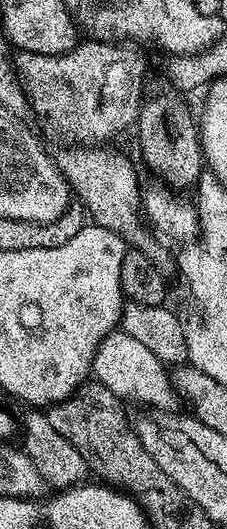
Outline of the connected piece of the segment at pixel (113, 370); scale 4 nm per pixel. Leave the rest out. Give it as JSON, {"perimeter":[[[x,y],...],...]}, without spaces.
{"perimeter":[[[114,330],[96,344],[90,371],[95,382],[106,385],[106,389],[110,389],[110,393],[114,393],[122,401],[133,399],[134,402],[144,403],[140,405],[147,405],[157,411],[171,411],[177,406],[175,403],[178,403],[178,392],[172,385],[165,364],[154,357],[154,353],[146,349],[146,345],[141,345],[125,331]]]}

